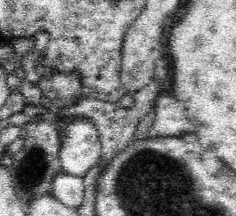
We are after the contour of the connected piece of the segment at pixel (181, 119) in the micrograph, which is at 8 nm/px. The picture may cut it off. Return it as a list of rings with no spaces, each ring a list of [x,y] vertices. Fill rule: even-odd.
[[[159,95],[157,97],[154,103],[154,118],[151,129],[153,135],[164,137],[194,133],[194,125],[188,121],[184,105],[170,95]]]

